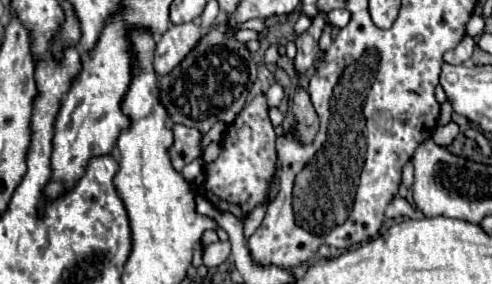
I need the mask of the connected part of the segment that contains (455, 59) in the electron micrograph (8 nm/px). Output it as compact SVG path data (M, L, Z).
M465 37L455 49L451 51L445 51L445 61L451 63L451 65L461 65L461 63L467 63L471 53L473 53L473 47L475 47L475 41L471 37Z

